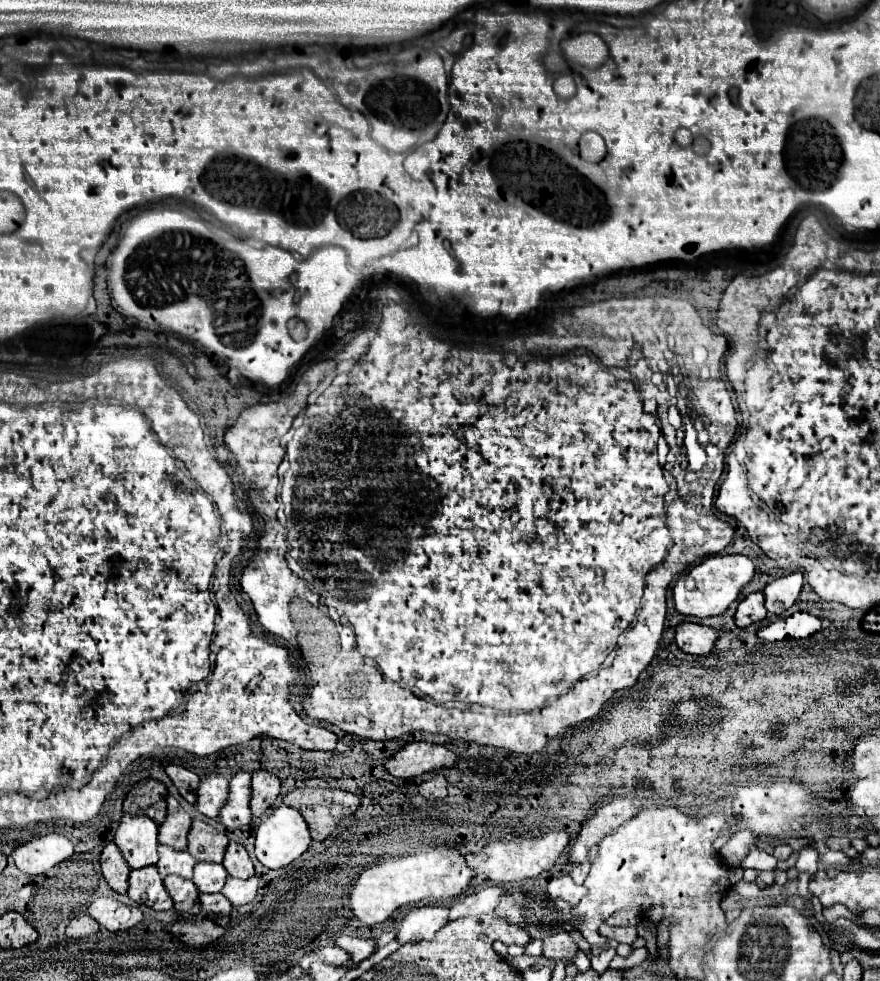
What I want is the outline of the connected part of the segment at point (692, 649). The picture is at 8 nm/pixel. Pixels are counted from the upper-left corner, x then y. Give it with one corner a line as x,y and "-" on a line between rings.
682,622
676,626
674,640
676,640
678,648
686,654
708,656
716,642
716,630
712,630
708,626
694,624
694,622

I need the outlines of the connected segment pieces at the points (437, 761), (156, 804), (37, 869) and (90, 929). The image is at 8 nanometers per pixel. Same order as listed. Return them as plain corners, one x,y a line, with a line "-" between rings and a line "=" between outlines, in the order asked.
410,742
390,756
384,762
384,768
396,778
414,778
438,768
450,768
454,762
456,756
440,744
=
152,778
140,780
124,800
124,814
148,816
156,824
162,824
166,816
166,796
168,790
162,782
=
46,834
34,838
12,852
14,864
24,874
46,874
50,868
68,860
74,848
72,842
62,834
=
80,914
80,916
72,918
66,928
68,938
84,938
84,936
90,936
96,932
98,932
98,922
90,920
88,914

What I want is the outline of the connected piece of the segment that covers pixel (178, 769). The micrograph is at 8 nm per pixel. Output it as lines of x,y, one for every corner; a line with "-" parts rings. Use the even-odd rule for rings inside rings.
168,764
164,770
170,776
170,780
174,782
174,786
178,788
178,792
182,794
182,798
186,802
194,804
196,802
196,790
198,790
200,778
194,772
190,772
190,770
182,768
182,766
176,766
176,764

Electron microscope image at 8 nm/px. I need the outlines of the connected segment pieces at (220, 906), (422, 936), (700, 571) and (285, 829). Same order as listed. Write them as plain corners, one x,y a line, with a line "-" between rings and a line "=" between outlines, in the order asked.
200,894
202,910
214,916
228,916
232,912
232,904
224,894
=
422,906
410,910
410,914
400,922
398,942
420,942
432,940
434,934
448,922
448,908
444,906
=
718,554
702,560
690,572
682,574
673,587
673,599
676,610
684,616
718,616
724,614
726,608
738,598
744,584
748,584
754,576
754,564
748,556
740,554
=
288,806
276,808
256,830
254,854
266,868
284,868
310,846
312,838
302,816

